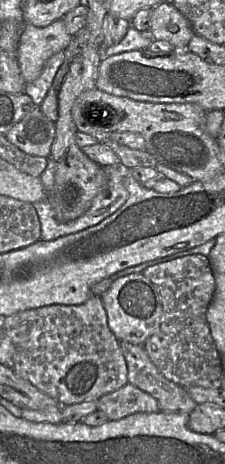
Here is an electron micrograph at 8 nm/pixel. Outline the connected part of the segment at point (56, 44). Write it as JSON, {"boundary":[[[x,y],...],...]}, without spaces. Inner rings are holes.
{"boundary":[[[63,19],[46,27],[24,24],[17,47],[17,60],[26,84],[36,80],[47,60],[67,48],[71,39]]]}

